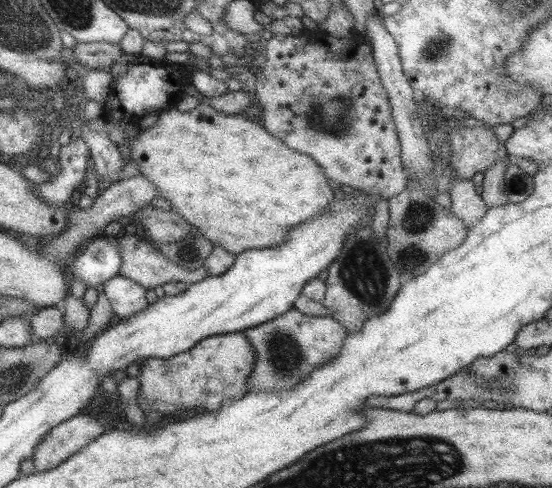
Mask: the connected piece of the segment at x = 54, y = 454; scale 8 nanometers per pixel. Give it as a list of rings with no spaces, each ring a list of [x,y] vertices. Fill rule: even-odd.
[[[90,414],[74,415],[64,420],[46,432],[46,436],[34,446],[31,459],[35,472],[54,468],[102,432],[106,432],[106,424]]]

